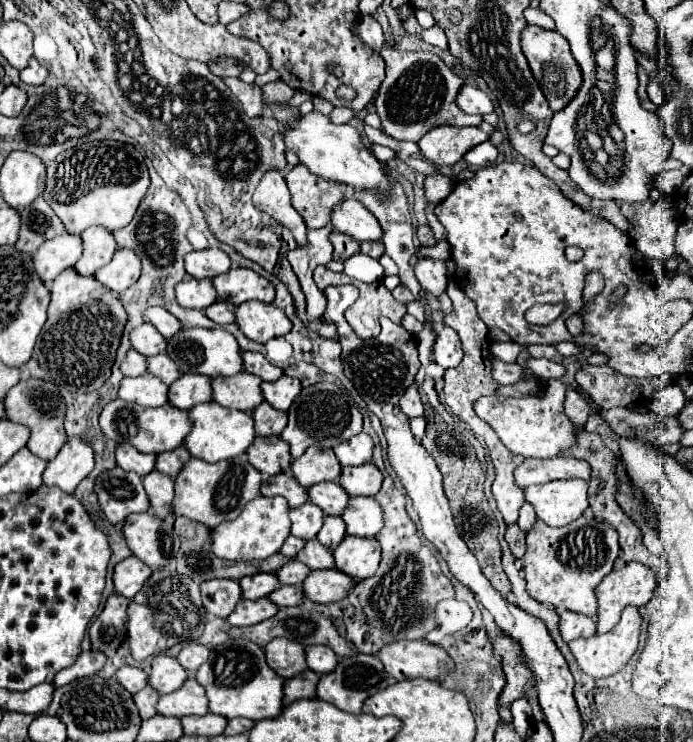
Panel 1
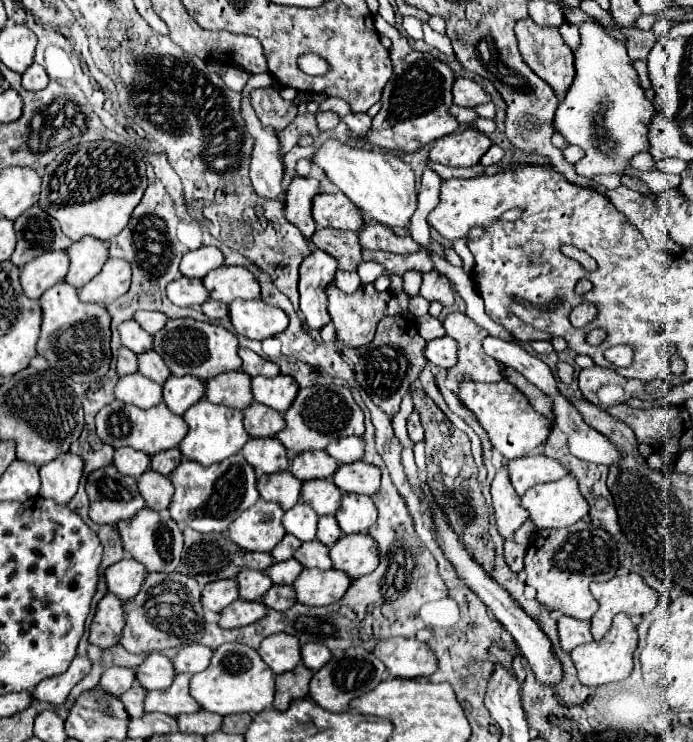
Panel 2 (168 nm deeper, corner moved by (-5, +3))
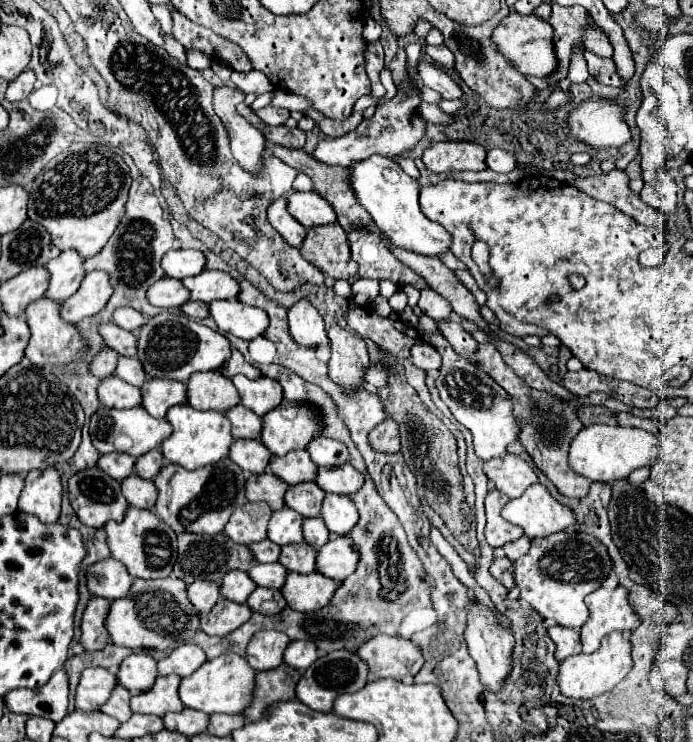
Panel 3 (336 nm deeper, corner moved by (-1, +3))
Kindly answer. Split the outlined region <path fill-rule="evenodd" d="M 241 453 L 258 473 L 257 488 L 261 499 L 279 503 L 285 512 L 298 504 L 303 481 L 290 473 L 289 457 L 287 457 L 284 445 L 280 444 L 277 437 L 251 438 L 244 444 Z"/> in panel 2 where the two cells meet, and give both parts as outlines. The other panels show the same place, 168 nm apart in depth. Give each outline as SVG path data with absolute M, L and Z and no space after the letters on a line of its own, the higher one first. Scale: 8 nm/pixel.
M277 437L251 438L241 451L258 474L281 473L289 470L289 457Z
M289 470L257 476L260 498L264 501L279 503L285 512L298 504L302 485L303 481L298 480Z

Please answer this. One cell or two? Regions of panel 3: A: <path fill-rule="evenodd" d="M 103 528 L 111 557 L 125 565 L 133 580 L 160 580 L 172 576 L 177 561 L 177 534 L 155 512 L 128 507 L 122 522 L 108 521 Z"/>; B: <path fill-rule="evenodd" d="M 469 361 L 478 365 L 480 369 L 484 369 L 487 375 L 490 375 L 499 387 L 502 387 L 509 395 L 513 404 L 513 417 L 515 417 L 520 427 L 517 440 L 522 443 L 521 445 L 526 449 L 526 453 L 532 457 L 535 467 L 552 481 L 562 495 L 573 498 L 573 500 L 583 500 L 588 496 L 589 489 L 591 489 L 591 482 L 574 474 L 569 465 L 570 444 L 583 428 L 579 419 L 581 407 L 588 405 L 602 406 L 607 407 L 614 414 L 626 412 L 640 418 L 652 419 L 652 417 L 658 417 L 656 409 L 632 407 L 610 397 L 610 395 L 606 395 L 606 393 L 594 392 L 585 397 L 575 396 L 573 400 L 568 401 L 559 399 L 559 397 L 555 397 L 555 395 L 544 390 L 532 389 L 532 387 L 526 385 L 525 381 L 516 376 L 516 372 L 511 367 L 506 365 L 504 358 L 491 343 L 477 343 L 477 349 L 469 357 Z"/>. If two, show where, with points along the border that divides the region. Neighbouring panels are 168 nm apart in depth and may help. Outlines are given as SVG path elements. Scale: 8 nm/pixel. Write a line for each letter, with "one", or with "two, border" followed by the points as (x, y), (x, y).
A: one
B: one

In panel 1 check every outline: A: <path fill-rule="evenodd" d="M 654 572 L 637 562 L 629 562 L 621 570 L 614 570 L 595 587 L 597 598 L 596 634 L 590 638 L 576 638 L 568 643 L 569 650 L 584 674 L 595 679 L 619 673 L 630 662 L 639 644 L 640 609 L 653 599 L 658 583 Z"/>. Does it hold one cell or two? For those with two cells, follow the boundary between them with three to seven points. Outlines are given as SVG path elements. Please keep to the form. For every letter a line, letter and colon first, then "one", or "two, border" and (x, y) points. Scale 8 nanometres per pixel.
A: two, border (639, 609), (633, 605), (628, 605), (610, 629), (604, 633), (596, 634)

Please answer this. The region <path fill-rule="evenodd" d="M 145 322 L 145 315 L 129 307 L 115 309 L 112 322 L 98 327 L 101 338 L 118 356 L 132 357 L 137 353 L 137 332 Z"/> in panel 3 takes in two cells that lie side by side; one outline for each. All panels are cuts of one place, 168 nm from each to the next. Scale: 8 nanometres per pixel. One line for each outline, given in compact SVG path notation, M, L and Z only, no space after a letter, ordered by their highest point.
M129 307L115 309L112 314L112 324L118 325L129 333L137 334L145 322L145 315Z
M111 322L101 324L98 331L105 345L110 349L114 349L118 356L136 356L137 334L129 333Z

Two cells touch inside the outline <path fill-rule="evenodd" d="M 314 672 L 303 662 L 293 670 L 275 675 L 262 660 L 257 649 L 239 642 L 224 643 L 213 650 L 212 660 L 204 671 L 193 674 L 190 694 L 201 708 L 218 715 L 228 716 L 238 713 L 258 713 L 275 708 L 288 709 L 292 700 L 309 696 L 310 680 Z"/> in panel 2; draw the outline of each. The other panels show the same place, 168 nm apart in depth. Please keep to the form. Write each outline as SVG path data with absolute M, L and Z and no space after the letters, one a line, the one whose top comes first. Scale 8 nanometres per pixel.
M239 642L224 643L213 650L212 660L204 671L193 674L190 694L201 705L201 708L218 715L228 716L238 713L258 713L273 708L276 691L275 673L262 660L257 649Z
M303 662L293 670L275 675L276 691L273 708L280 711L288 709L292 700L309 696L310 680L314 672L308 669Z

